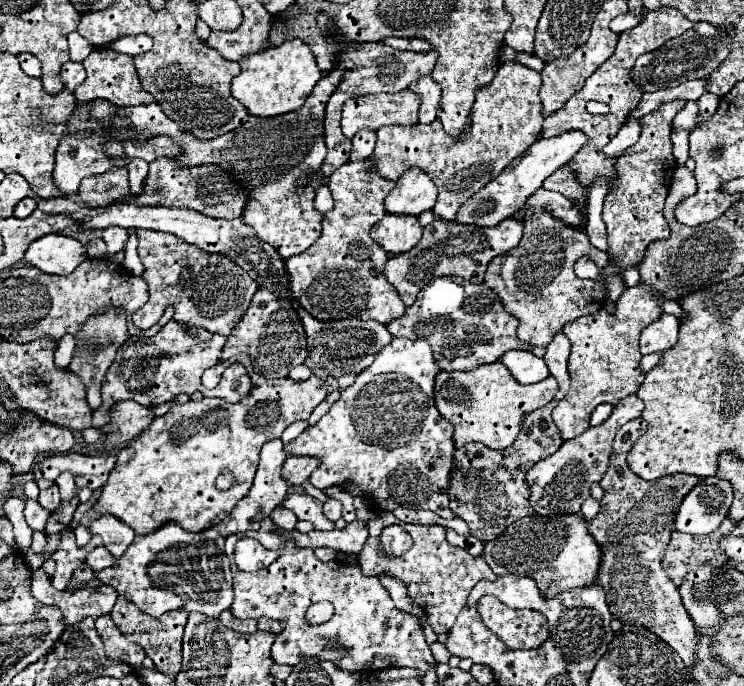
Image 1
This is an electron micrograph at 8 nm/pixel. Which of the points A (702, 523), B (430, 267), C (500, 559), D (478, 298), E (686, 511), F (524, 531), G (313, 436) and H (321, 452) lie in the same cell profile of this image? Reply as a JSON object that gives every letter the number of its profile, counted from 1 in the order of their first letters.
{"A":1,"B":2,"C":3,"D":4,"E":1,"F":3,"G":5,"H":5}

